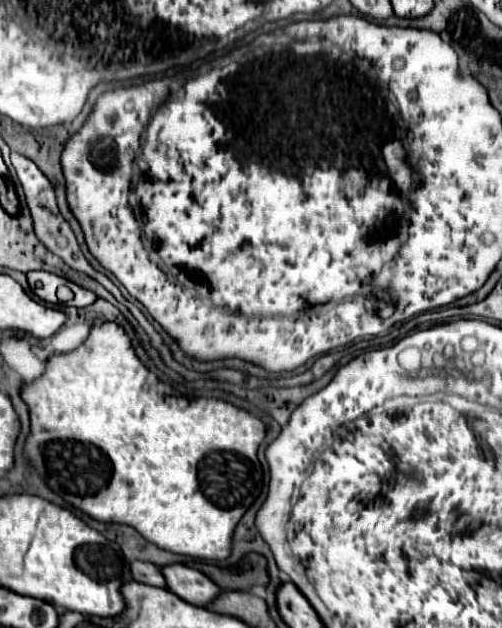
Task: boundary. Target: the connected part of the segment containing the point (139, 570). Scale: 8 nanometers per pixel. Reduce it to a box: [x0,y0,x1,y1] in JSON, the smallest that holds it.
[132,562,168,588]

